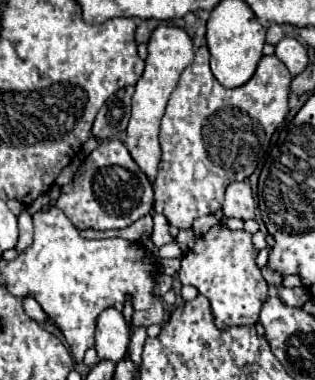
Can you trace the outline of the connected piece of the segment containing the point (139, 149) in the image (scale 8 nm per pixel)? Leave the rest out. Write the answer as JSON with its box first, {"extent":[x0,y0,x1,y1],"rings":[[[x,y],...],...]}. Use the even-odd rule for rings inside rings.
{"extent":[125,25,195,181],"rings":[[[161,25],[153,31],[151,41],[149,41],[149,55],[145,59],[145,71],[135,85],[133,103],[131,103],[131,119],[127,125],[127,139],[125,139],[125,145],[131,153],[131,157],[147,173],[147,177],[151,181],[157,175],[157,165],[161,159],[161,147],[157,141],[161,117],[165,113],[165,107],[167,107],[167,101],[169,101],[173,89],[179,83],[183,69],[193,63],[193,57],[195,57],[193,41],[183,29]]]}

